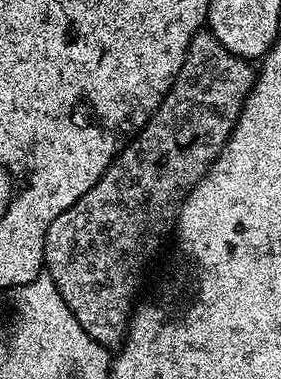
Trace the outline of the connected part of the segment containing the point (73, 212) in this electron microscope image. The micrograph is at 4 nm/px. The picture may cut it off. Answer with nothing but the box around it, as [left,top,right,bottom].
[43,29,256,349]

